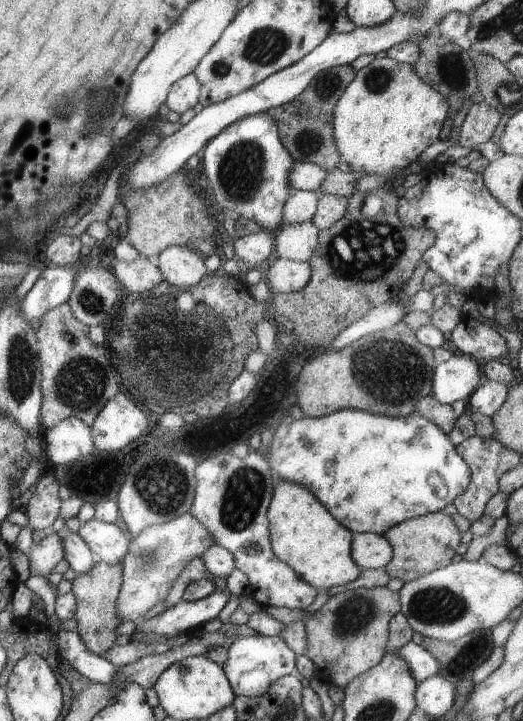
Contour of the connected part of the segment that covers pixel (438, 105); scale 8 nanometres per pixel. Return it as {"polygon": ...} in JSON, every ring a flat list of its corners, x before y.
{"polygon":[[388,57,381,59,374,59,370,64,367,64,365,68,361,68,358,72,355,72,352,82,349,82,348,86,345,86,341,99,335,104,335,110,333,110,333,139,334,144,339,154,341,162,345,162,353,173,359,175,384,175,389,177,389,181,400,173,406,166,409,166,428,148,433,145,442,136,442,133,446,130,448,124,448,103,447,100,435,89,430,88,427,84,421,82,421,80,413,73,412,66,406,63,397,63,390,60]]}

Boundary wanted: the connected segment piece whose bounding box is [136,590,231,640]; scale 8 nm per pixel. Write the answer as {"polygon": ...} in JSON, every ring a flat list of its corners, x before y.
{"polygon":[[214,590,201,600,179,601,163,612,137,622,136,632,146,635,161,636,163,640,189,633,190,630,201,628,207,620,218,616,221,609,227,604,231,595,223,590]]}

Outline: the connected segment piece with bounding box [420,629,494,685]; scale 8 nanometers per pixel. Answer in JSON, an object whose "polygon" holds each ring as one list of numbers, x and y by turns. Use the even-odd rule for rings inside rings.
{"polygon":[[491,629,469,632,453,642,423,637,420,645,437,660,437,675,454,685,461,678,469,678,494,648]]}

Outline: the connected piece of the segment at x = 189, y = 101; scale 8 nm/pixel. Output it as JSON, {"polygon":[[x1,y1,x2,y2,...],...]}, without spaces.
{"polygon":[[192,73,173,82,164,101,171,117,179,116,194,107,198,102,199,90,199,84]]}

